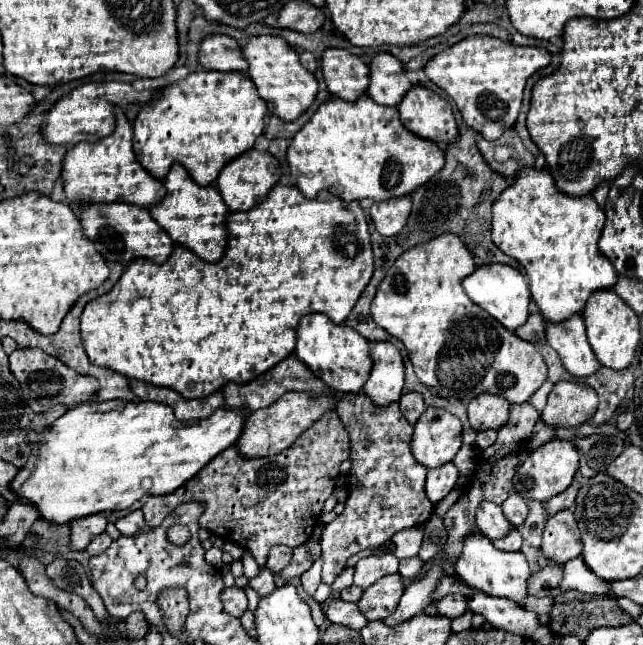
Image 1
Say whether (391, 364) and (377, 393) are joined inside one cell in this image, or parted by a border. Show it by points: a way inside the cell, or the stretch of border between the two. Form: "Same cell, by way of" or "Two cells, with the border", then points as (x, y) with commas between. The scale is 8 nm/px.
Same cell, by way of (388, 380)

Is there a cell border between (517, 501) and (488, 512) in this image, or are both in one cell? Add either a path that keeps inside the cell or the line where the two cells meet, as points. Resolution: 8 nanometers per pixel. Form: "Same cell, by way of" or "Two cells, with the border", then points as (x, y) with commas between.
Two cells, with the border (500, 504), (503, 513), (507, 518), (507, 521), (509, 521), (509, 523), (511, 523), (512, 526)

